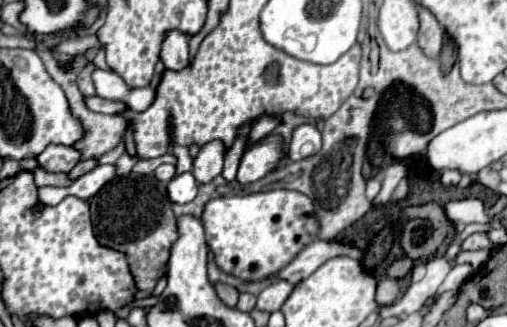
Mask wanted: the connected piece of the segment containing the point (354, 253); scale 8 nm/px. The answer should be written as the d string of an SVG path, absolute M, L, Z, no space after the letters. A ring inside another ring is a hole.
M318 239L312 245L304 247L300 251L300 255L290 265L286 265L282 271L272 275L270 279L272 281L274 279L284 279L284 281L290 281L292 285L296 285L296 283L304 281L308 275L312 275L322 263L326 263L332 257L340 257L340 255L346 255L346 257L352 257L352 259L362 259L364 249L360 249L356 245L350 245L350 243L334 241L334 239L328 239L328 241Z

